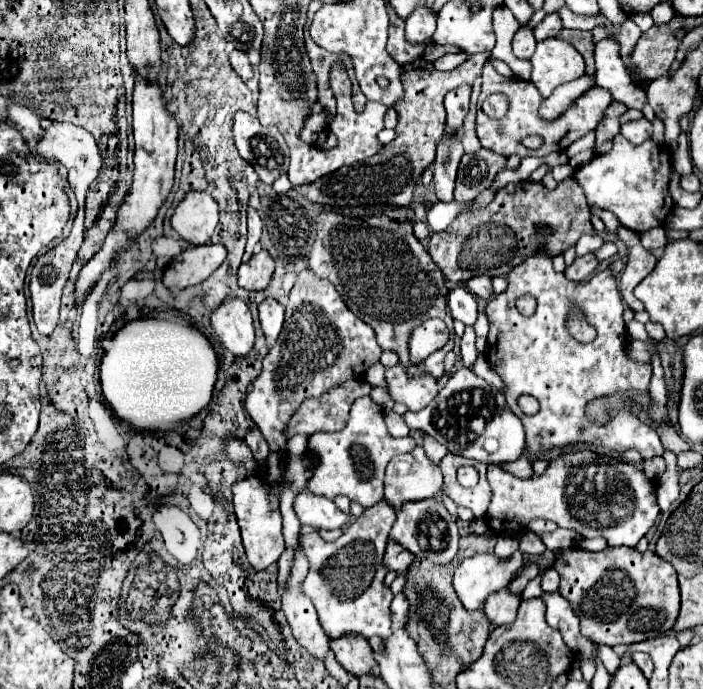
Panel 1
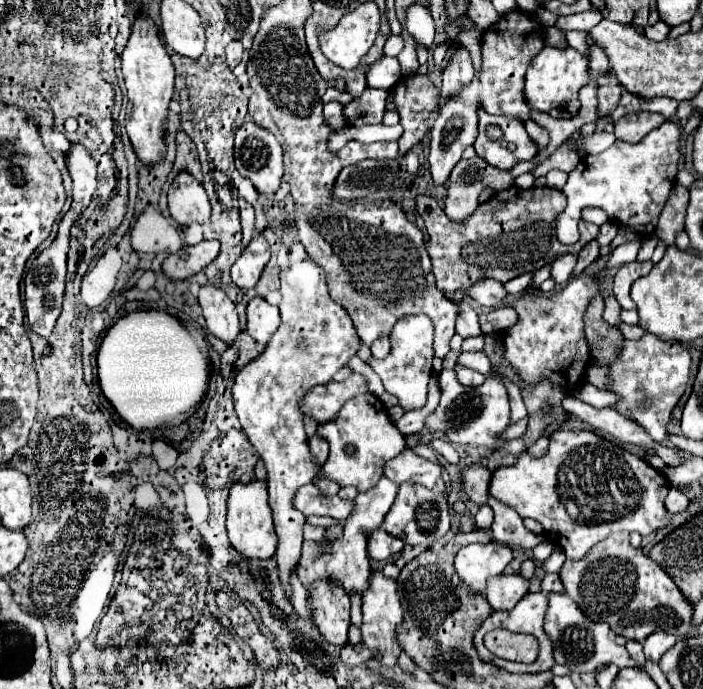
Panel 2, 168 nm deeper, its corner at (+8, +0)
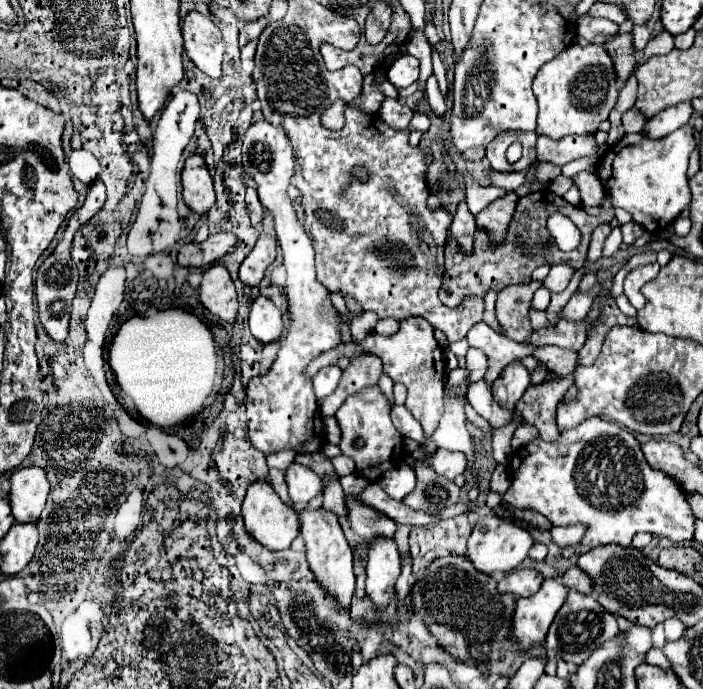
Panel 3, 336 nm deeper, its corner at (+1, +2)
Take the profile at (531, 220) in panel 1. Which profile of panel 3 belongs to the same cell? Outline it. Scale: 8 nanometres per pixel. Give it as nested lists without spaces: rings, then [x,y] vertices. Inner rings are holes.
[[[541,190],[541,192],[533,192],[527,194],[523,198],[519,198],[517,208],[515,208],[515,216],[511,222],[511,232],[507,232],[507,238],[503,244],[493,246],[487,238],[485,232],[475,234],[475,250],[473,256],[465,256],[457,244],[449,242],[445,248],[445,284],[439,290],[439,298],[443,304],[447,304],[449,308],[459,306],[463,302],[465,296],[485,296],[485,292],[489,288],[501,290],[509,284],[529,284],[531,282],[531,272],[537,266],[543,264],[569,264],[571,268],[581,268],[587,260],[587,248],[589,248],[589,240],[591,240],[591,232],[595,230],[595,226],[609,222],[613,218],[613,206],[609,202],[609,208],[603,210],[599,216],[595,218],[587,218],[587,212],[583,208],[571,206],[569,202],[565,202],[563,198],[555,196],[549,190]],[[553,212],[561,212],[563,216],[569,216],[569,220],[573,220],[575,224],[581,224],[581,244],[577,250],[573,252],[561,252],[557,250],[557,246],[553,246],[553,240],[549,238],[547,232],[547,218]]]

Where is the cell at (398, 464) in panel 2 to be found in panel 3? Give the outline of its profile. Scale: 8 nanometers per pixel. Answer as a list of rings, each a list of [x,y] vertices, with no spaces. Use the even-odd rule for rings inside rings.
[[[437,450],[437,454],[433,456],[433,468],[447,476],[449,480],[453,480],[455,476],[463,474],[465,472],[465,466],[467,466],[467,460],[465,460],[465,454],[463,452],[451,452],[451,450]]]

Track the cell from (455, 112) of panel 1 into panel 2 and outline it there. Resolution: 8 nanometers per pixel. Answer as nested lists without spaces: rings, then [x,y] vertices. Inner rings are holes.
[[[460,48],[454,52],[452,60],[448,62],[446,70],[444,70],[444,82],[442,82],[442,100],[446,98],[454,98],[454,94],[458,90],[462,90],[462,86],[470,84],[470,54],[466,48]]]

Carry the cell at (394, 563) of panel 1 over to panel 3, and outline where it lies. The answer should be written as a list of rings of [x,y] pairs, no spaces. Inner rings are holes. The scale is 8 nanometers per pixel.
[[[345,494],[345,506],[347,506],[347,522],[353,528],[355,534],[359,534],[363,540],[369,540],[373,536],[393,536],[395,534],[395,522],[387,516],[381,516],[375,508],[369,508],[367,504],[361,504],[357,496]]]

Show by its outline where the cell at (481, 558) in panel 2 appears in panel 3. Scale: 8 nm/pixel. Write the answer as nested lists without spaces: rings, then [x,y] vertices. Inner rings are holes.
[[[481,516],[467,540],[467,554],[479,572],[485,572],[485,574],[511,572],[527,558],[527,552],[531,546],[533,546],[533,538],[521,526],[507,522],[499,516]]]

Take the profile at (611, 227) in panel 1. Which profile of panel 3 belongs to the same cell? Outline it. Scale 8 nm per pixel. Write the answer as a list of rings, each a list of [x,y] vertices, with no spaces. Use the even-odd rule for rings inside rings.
[[[617,226],[617,228],[611,230],[611,234],[609,234],[607,240],[605,240],[603,256],[613,256],[613,254],[619,250],[619,246],[621,246],[621,230],[619,230],[619,226]]]

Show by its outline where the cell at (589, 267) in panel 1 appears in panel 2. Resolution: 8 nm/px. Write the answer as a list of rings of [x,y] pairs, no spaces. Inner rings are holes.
[[[594,240],[594,242],[588,242],[588,244],[580,250],[580,254],[578,254],[578,264],[576,264],[572,276],[580,276],[580,274],[584,272],[584,268],[590,266],[590,264],[598,258],[598,250],[600,250],[600,246],[598,246],[596,240]]]

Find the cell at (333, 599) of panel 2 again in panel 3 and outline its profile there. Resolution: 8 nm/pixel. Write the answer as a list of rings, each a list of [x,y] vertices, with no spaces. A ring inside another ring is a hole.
[[[319,508],[313,512],[303,510],[303,512],[299,512],[299,520],[301,520],[301,536],[307,544],[307,560],[309,560],[311,570],[317,576],[317,582],[325,590],[329,590],[343,606],[349,606],[351,598],[353,598],[353,590],[355,590],[353,552],[343,536],[337,514],[325,510],[325,508]]]

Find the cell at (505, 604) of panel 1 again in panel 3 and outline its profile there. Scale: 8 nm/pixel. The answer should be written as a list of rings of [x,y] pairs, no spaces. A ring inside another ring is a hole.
[[[519,568],[519,570],[513,570],[509,572],[501,582],[499,582],[499,592],[509,592],[513,594],[515,598],[521,598],[521,596],[531,596],[539,590],[543,582],[543,576],[537,572],[537,570],[527,570],[527,568]]]

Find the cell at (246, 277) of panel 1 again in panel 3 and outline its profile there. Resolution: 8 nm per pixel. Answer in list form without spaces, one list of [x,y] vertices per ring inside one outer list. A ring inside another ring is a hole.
[[[265,212],[263,218],[263,232],[251,250],[251,254],[243,260],[239,268],[239,278],[247,286],[257,286],[263,280],[263,274],[269,264],[273,264],[277,256],[277,240],[275,240],[275,228],[273,228],[273,214]]]

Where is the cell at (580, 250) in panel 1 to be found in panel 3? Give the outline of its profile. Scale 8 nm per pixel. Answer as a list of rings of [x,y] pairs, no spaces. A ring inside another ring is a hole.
[[[557,264],[557,266],[551,266],[551,272],[547,274],[547,278],[543,280],[543,286],[549,290],[549,292],[563,292],[573,276],[573,268],[567,266],[567,264]]]

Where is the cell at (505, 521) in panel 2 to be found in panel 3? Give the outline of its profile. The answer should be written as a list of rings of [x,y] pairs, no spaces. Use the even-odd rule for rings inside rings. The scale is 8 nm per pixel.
[[[499,464],[493,472],[493,478],[491,478],[491,490],[493,492],[499,492],[499,494],[505,494],[505,490],[509,488],[511,484],[511,474],[507,470],[507,466]]]

